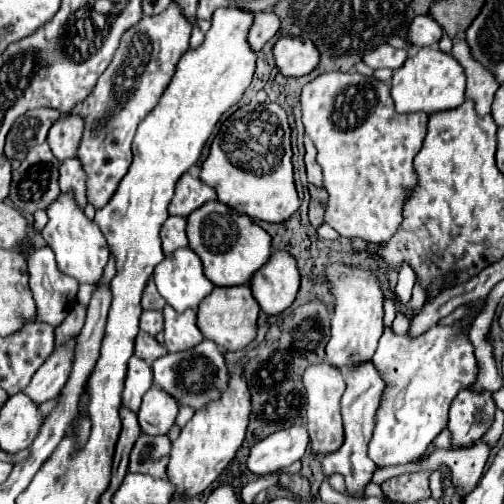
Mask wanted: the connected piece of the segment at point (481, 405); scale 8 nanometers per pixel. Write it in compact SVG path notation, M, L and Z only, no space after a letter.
M471 387L461 389L461 393L457 393L457 397L453 399L453 405L449 409L449 431L453 435L453 447L469 447L473 443L477 443L483 433L489 429L489 425L493 423L493 415L495 415L495 401L493 401L493 393L491 391L473 391Z

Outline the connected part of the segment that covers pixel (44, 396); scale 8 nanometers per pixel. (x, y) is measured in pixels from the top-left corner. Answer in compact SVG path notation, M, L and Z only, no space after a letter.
M75 339L69 341L69 345L57 347L53 355L37 369L31 383L23 391L31 401L37 401L41 405L49 399L55 399L61 393L61 387L65 385L71 371L73 349L75 349Z

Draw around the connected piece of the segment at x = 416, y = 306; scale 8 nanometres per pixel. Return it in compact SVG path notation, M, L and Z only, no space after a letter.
M415 284L412 290L412 297L407 304L407 309L410 311L420 311L422 305L426 301L427 295L419 284Z

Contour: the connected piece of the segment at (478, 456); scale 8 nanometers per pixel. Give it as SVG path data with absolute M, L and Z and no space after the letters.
M477 443L471 449L435 449L433 453L429 453L424 460L405 465L396 465L377 468L373 474L371 482L381 485L383 481L391 477L403 473L411 473L423 470L436 470L436 465L445 464L451 469L453 475L453 483L459 483L461 489L461 499L473 489L473 485L477 485L477 481L483 475L485 463L489 457L489 447L485 443Z

